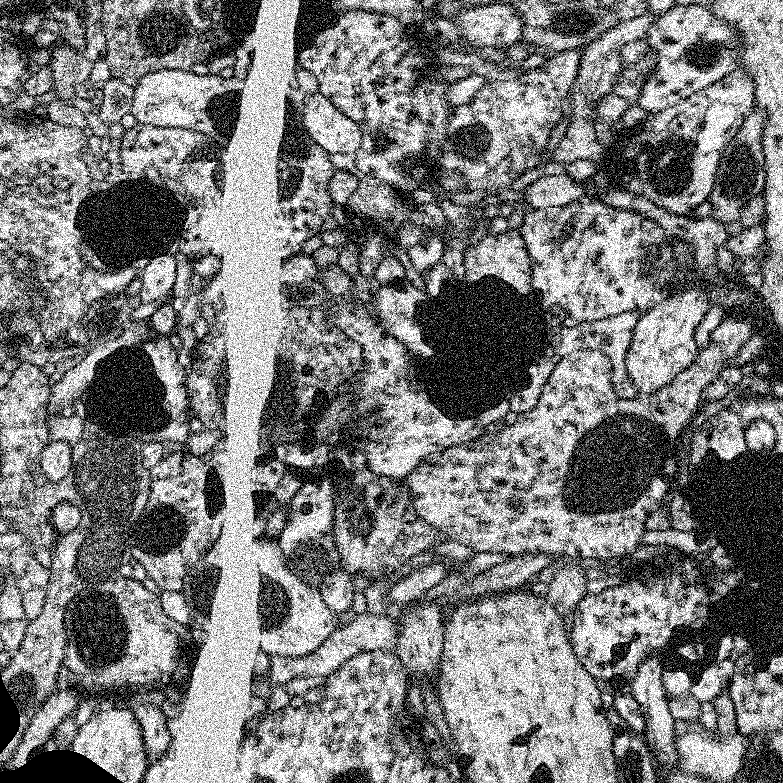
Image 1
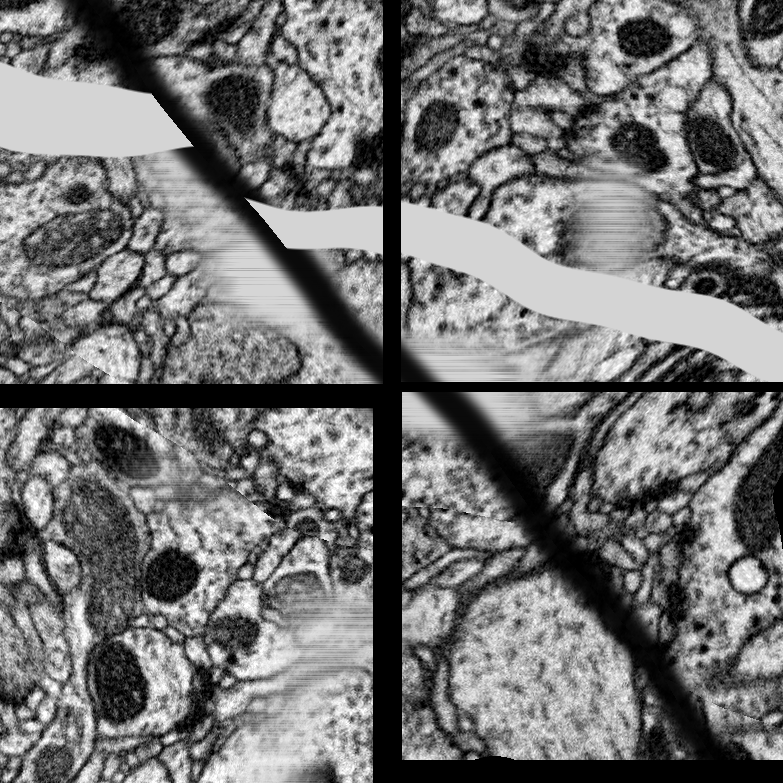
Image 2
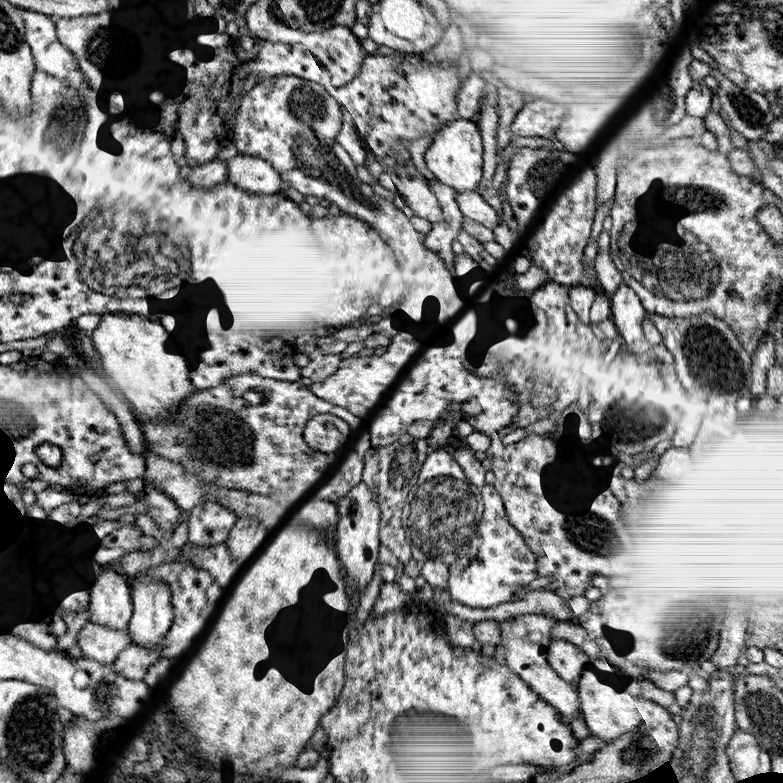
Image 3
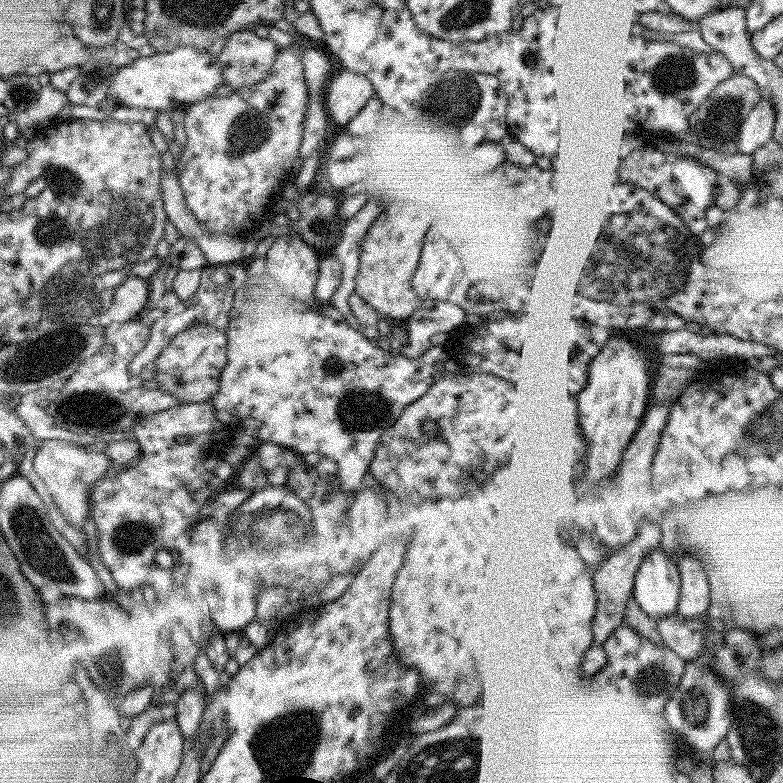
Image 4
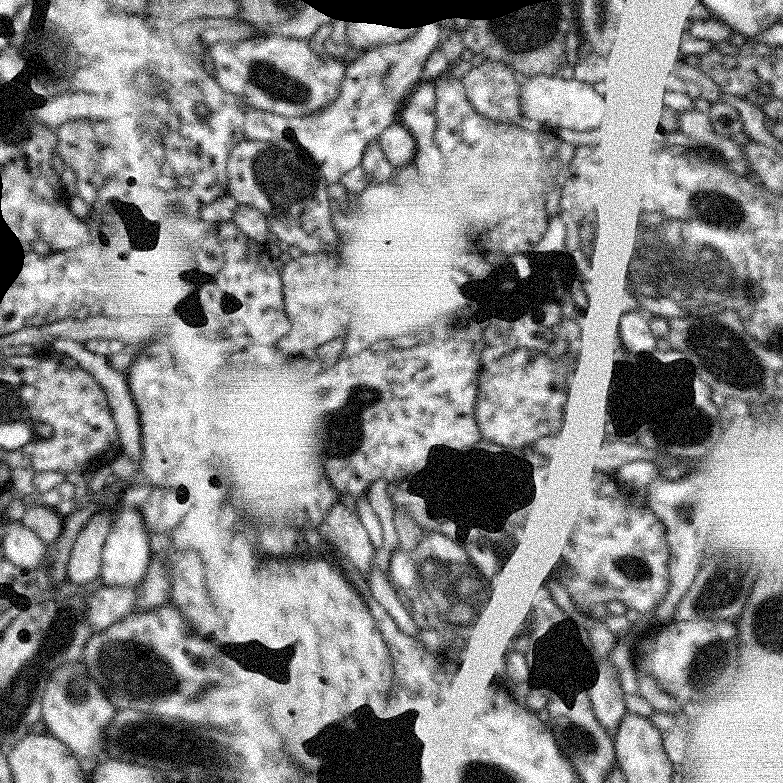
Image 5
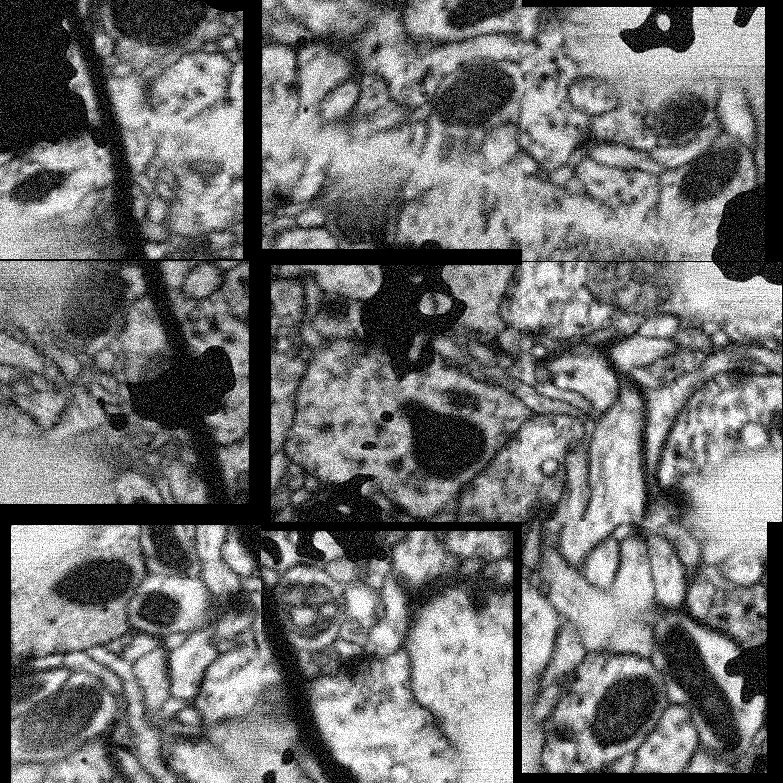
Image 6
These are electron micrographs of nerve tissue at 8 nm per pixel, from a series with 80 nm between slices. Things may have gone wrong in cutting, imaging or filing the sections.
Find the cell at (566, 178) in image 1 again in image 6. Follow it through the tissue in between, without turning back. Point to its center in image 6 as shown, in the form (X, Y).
(501, 144)

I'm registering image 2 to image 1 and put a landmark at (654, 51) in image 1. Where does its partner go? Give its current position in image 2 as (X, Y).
(592, 30)

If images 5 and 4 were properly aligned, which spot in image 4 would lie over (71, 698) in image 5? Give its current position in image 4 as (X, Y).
(701, 718)

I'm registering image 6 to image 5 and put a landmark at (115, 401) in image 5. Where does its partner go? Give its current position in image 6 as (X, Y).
(663, 431)

